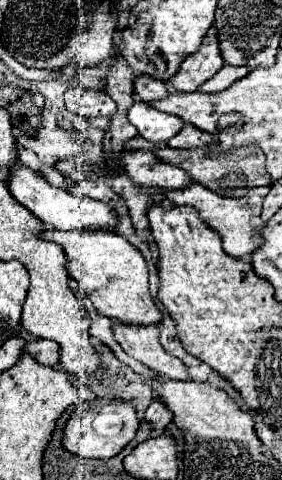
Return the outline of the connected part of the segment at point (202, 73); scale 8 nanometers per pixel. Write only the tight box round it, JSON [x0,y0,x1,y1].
[169,28,225,92]

